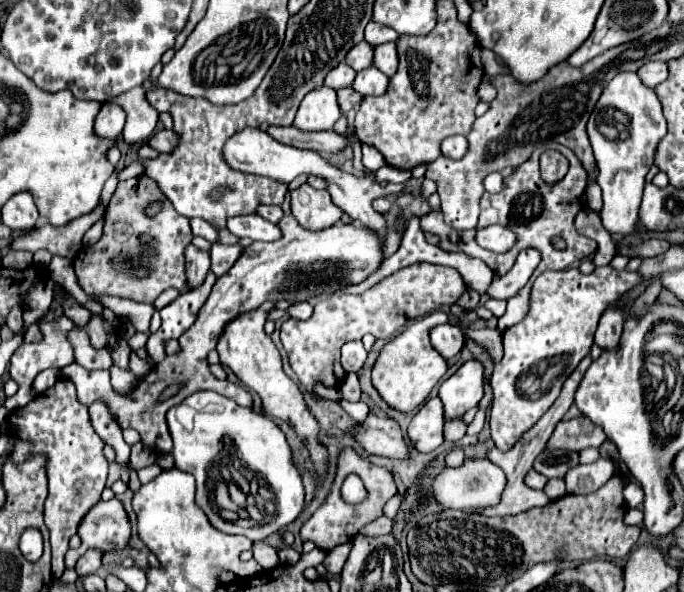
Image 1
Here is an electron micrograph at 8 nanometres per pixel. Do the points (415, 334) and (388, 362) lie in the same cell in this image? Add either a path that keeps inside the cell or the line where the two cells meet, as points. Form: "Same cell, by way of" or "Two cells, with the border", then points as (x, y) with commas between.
Same cell, by way of (400, 346)

